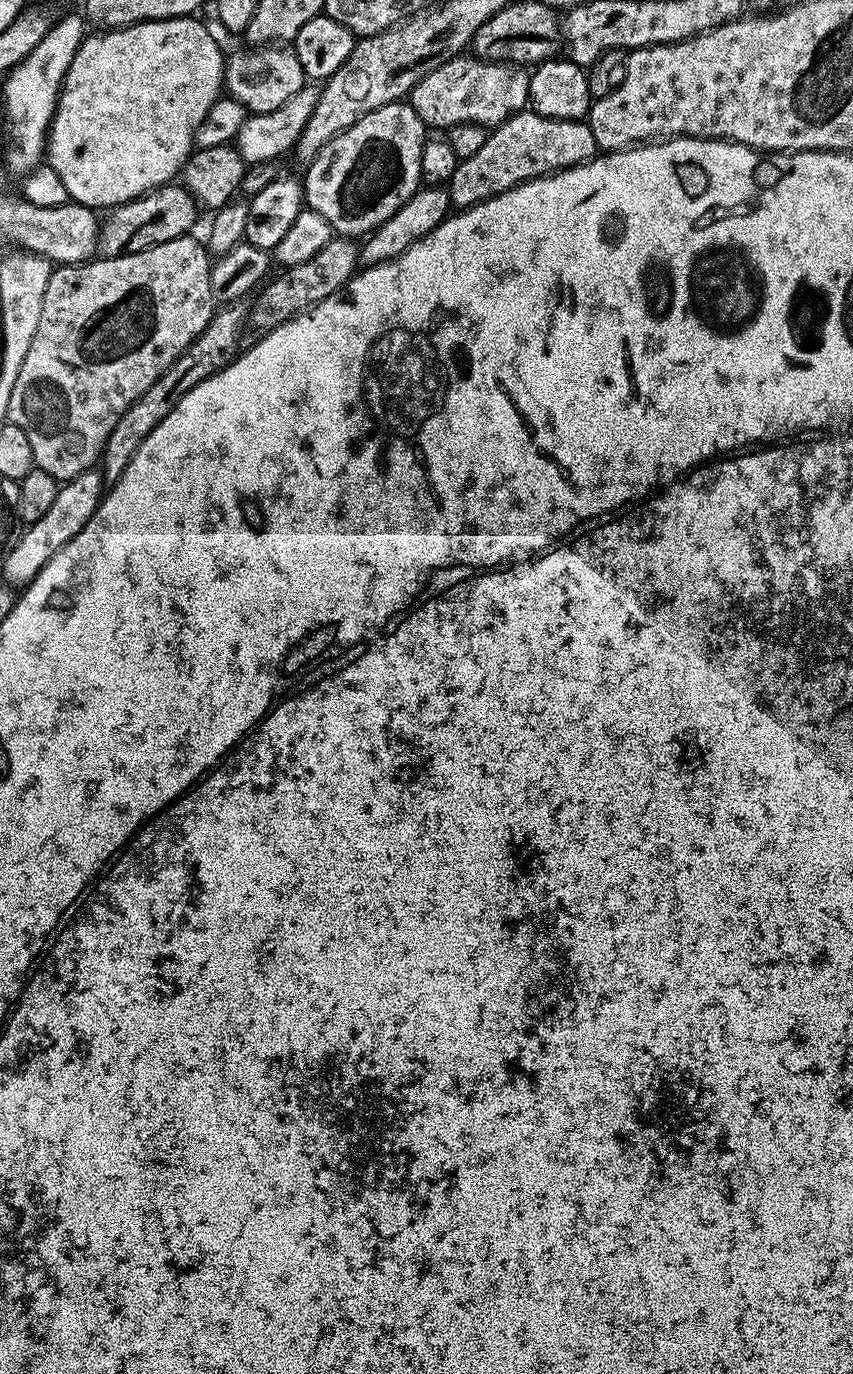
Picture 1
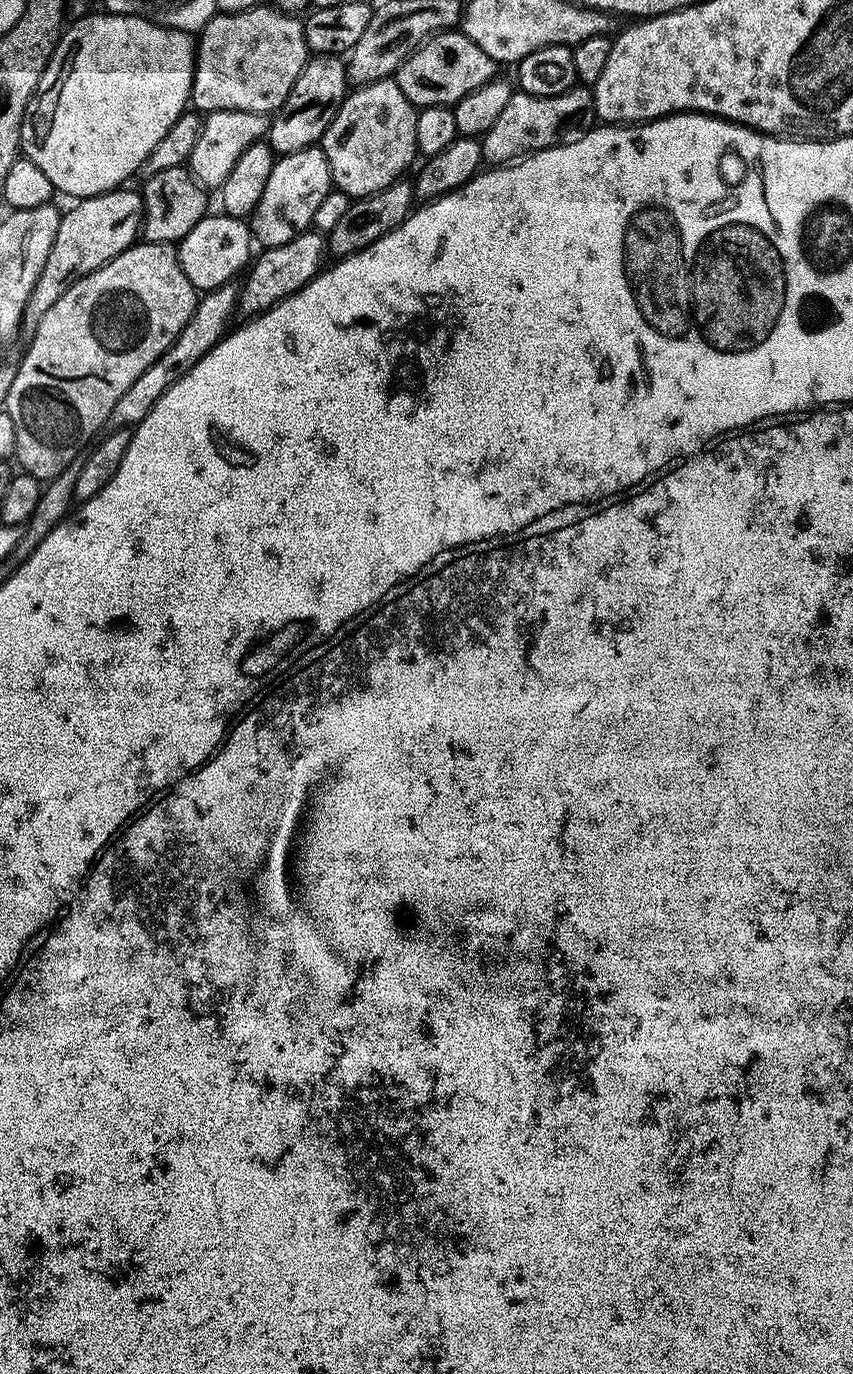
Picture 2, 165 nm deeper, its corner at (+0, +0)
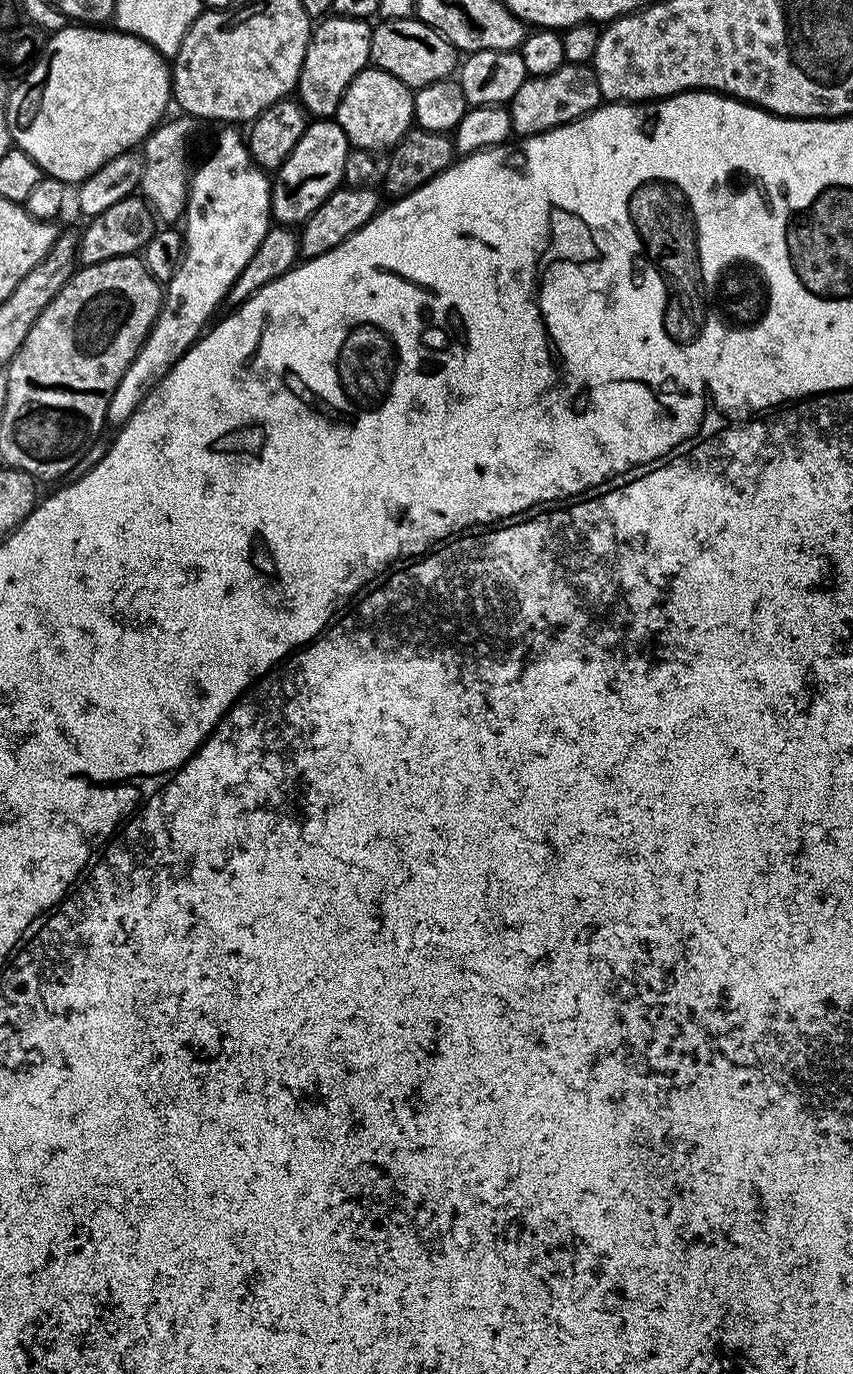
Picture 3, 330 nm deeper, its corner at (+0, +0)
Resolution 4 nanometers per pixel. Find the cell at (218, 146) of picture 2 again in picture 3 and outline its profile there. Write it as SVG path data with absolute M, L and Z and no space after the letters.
M180 114L177 117L177 120L169 119L167 122L157 124L156 129L148 135L142 145L144 169L138 192L152 209L153 217L160 222L179 221L184 215L184 205L188 202L190 187L188 143L191 142L192 131L198 127L198 124L191 116Z

